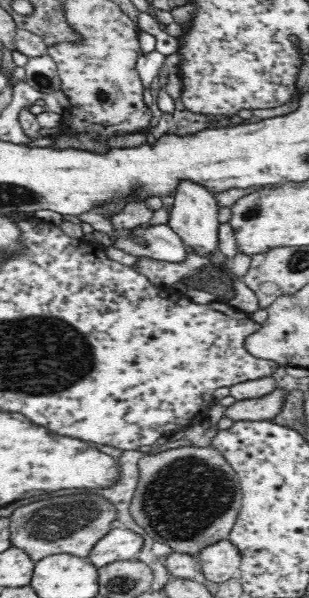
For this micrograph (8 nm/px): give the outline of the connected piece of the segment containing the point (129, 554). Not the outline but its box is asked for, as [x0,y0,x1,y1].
[88,528,143,568]

